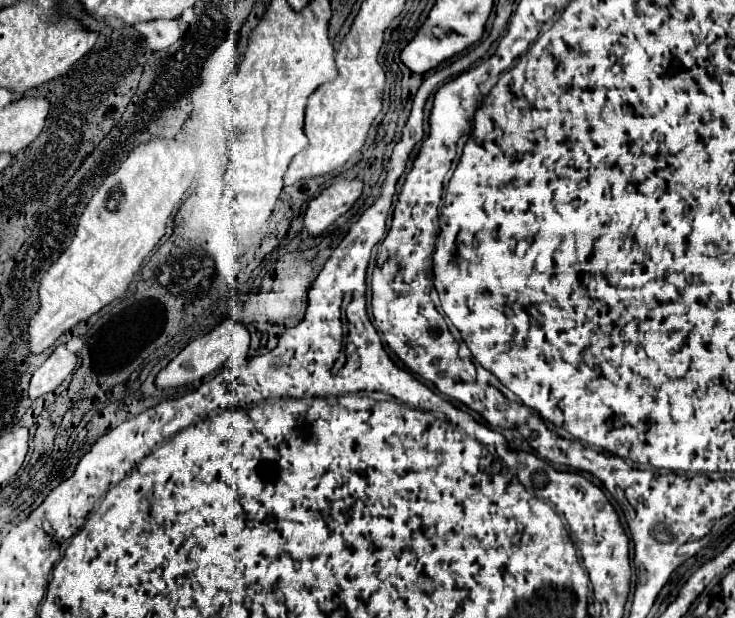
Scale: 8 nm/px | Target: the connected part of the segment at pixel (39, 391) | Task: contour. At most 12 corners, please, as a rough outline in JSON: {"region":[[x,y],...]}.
{"region":[[57,345],[33,373],[29,399],[55,391],[73,373],[77,357]]}

